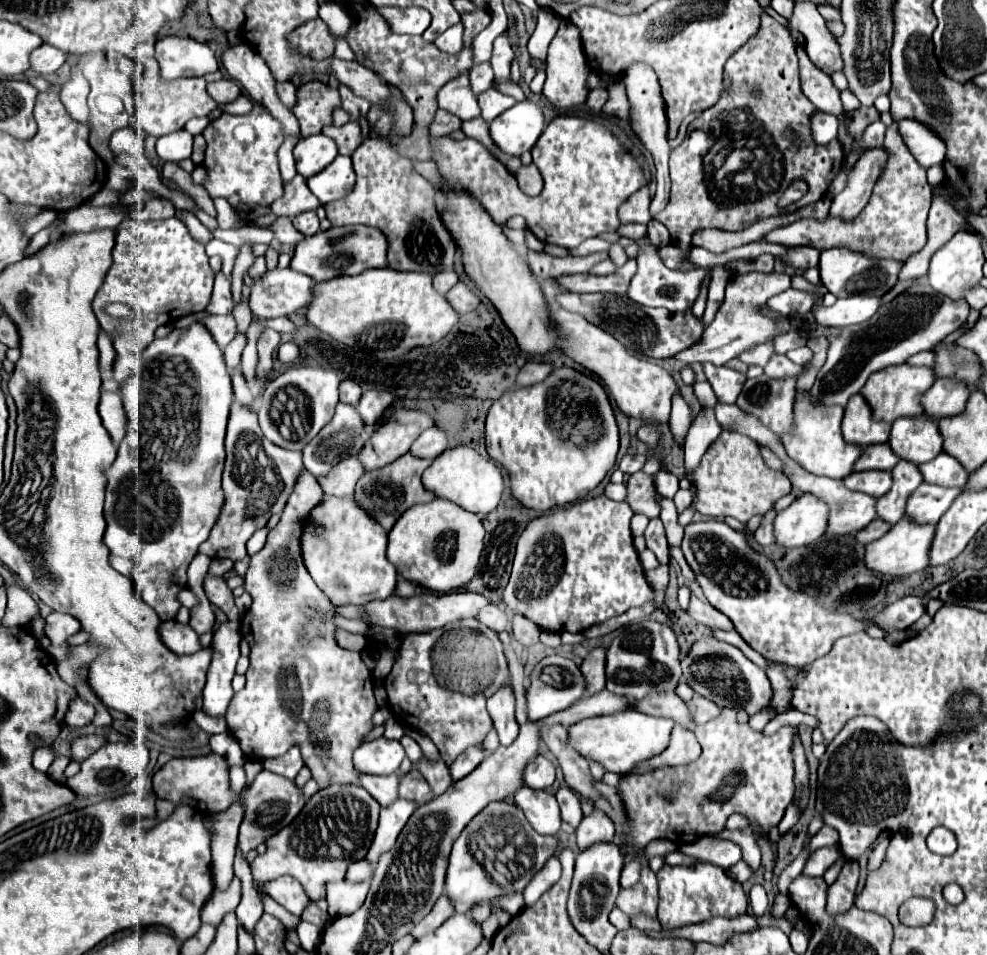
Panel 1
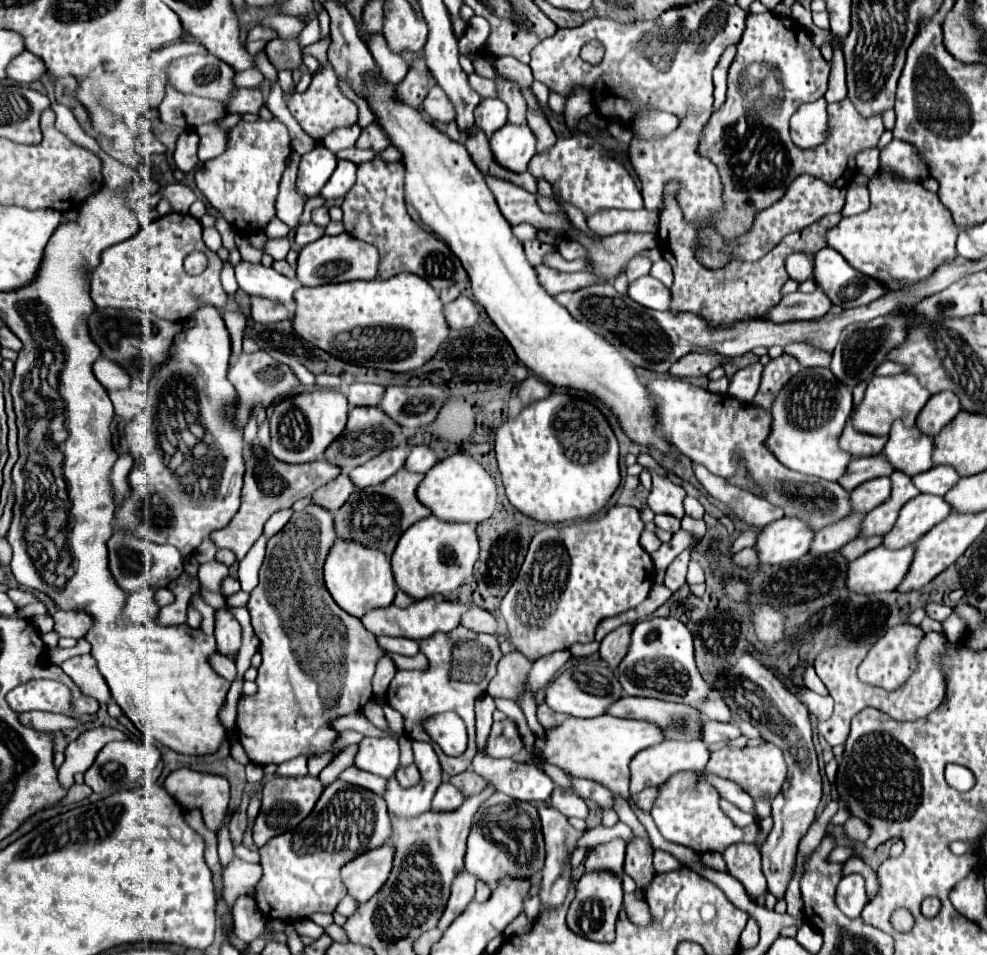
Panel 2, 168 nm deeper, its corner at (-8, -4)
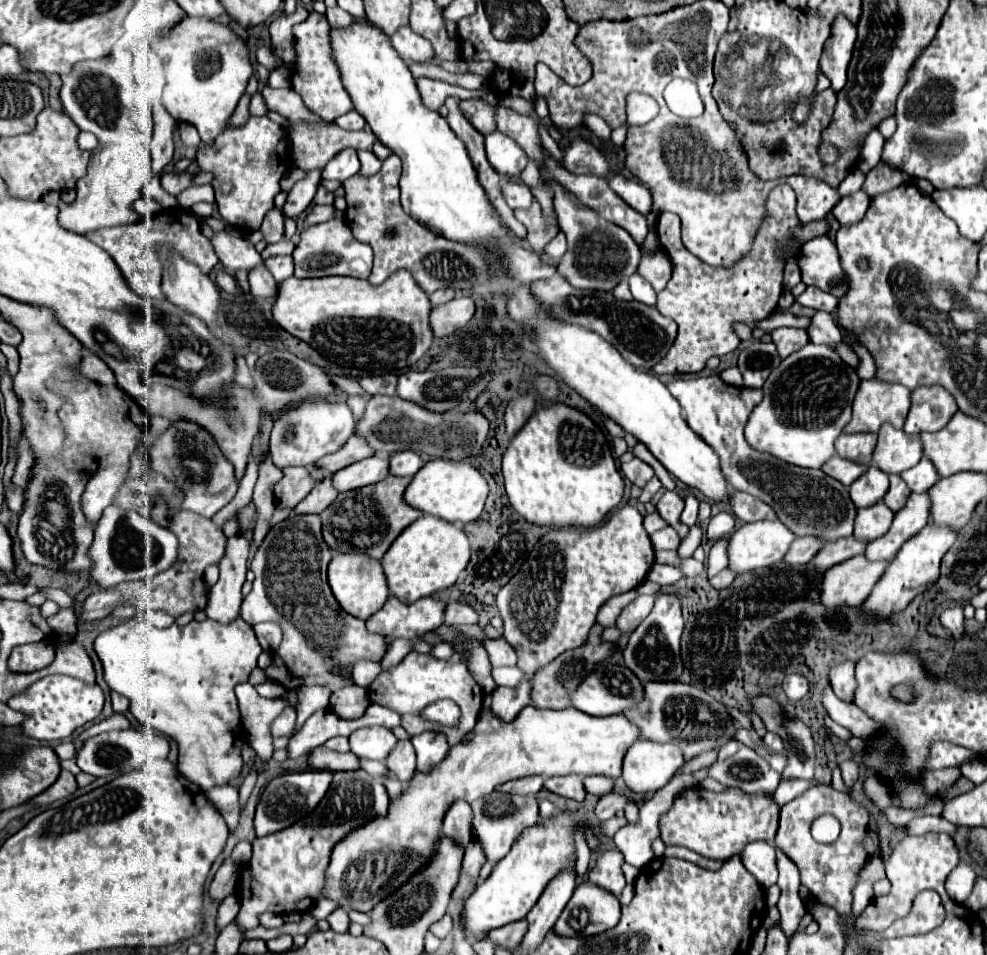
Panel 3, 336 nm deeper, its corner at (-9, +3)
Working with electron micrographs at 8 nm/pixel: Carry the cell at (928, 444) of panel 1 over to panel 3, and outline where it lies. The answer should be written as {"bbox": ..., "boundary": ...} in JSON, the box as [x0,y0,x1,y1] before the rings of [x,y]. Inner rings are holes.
{"bbox":[872,424,922,474],"boundary":[[[884,424],[878,430],[878,444],[872,454],[874,466],[878,466],[886,474],[900,474],[918,464],[922,458],[922,442],[920,436],[906,434],[904,430],[896,430],[890,424]]]}

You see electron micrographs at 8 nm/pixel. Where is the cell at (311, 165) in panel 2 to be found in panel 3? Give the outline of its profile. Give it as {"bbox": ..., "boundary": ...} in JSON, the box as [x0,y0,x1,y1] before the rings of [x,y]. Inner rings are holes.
{"bbox":[282,170,322,218],"boundary":[[[312,170],[312,172],[308,172],[306,180],[300,180],[300,182],[294,184],[294,188],[290,190],[288,200],[282,208],[284,218],[298,218],[298,214],[308,208],[308,204],[312,202],[314,194],[316,194],[320,180],[322,180],[320,170]]]}

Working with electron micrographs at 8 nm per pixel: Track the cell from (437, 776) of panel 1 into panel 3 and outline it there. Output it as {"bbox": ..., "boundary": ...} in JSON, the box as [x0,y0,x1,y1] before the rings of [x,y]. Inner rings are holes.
{"bbox":[444,800,474,848],"boundary":[[[458,800],[450,806],[444,818],[444,836],[450,836],[458,846],[466,848],[474,838],[472,838],[472,808],[464,800]]]}

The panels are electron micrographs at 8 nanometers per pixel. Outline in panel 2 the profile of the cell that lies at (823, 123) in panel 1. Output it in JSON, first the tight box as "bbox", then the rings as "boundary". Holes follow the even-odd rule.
{"bbox":[791,99,829,149],"boundary":[[[825,99],[805,103],[791,117],[791,137],[801,149],[815,149],[829,137],[829,117]]]}

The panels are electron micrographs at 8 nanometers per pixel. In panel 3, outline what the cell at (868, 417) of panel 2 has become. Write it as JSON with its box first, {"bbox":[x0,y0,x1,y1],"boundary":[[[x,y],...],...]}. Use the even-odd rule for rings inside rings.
{"bbox":[846,378,910,434],"boundary":[[[876,378],[862,380],[854,398],[852,420],[846,424],[846,434],[878,432],[882,424],[902,428],[910,408],[910,390],[902,384],[886,384]]]}

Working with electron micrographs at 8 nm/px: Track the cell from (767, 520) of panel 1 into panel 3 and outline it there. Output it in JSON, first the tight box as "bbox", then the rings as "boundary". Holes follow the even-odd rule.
{"bbox":[710,570,734,590],"boundary":[[[722,570],[718,576],[714,576],[714,578],[710,580],[710,584],[712,584],[712,588],[722,590],[722,588],[726,588],[732,580],[734,580],[734,574],[732,574],[730,570]]]}

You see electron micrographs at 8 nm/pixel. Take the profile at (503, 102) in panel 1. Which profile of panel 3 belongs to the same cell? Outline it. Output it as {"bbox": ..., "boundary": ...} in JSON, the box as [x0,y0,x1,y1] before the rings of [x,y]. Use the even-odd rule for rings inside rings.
{"bbox":[460,100,496,136],"boundary":[[[462,100],[460,108],[466,120],[470,120],[470,124],[474,124],[474,128],[478,128],[478,132],[482,132],[484,136],[496,130],[494,106],[486,104],[484,100]]]}

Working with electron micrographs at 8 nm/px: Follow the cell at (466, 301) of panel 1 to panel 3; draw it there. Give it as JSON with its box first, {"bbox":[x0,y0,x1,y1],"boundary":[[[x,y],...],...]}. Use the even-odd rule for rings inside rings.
{"bbox":[430,298,474,338],"boundary":[[[454,298],[446,304],[432,308],[430,312],[430,326],[434,338],[444,338],[460,328],[464,328],[470,318],[474,316],[474,302],[470,298]]]}

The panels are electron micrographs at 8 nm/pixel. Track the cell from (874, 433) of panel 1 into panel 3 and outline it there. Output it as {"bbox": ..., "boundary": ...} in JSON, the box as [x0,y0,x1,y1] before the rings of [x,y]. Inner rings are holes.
{"bbox":[836,434,876,466],"boundary":[[[842,434],[836,440],[836,454],[862,466],[870,466],[874,446],[876,434]]]}

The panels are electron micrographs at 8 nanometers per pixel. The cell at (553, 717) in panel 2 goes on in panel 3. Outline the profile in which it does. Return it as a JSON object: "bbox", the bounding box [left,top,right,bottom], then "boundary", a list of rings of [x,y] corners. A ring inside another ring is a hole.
{"bbox":[532,624,616,710],"boundary":[[[594,624],[594,628],[590,630],[590,636],[586,638],[586,644],[582,644],[582,648],[562,652],[562,656],[558,656],[546,668],[542,668],[534,674],[534,678],[532,678],[532,706],[550,708],[550,710],[562,710],[562,708],[570,706],[570,692],[582,682],[584,676],[594,672],[598,662],[606,660],[616,650],[616,644],[602,640],[602,630],[604,628],[600,624]]]}

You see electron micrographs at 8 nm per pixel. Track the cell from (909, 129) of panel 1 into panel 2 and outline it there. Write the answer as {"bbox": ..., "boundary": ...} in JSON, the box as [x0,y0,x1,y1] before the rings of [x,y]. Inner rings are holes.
{"bbox":[881,139,929,181],"boundary":[[[893,139],[883,151],[881,151],[881,167],[915,181],[925,181],[929,177],[929,165],[925,159],[921,159],[921,153],[905,141]]]}

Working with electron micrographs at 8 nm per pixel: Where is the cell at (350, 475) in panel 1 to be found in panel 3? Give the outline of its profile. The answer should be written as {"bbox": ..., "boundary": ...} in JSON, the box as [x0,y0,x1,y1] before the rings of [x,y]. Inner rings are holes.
{"bbox":[294,478,338,514],"boundary":[[[326,478],[320,484],[316,484],[304,500],[300,500],[296,504],[294,512],[298,512],[298,514],[320,514],[326,506],[330,506],[334,502],[336,496],[338,496],[338,492],[334,490],[332,480]]]}

